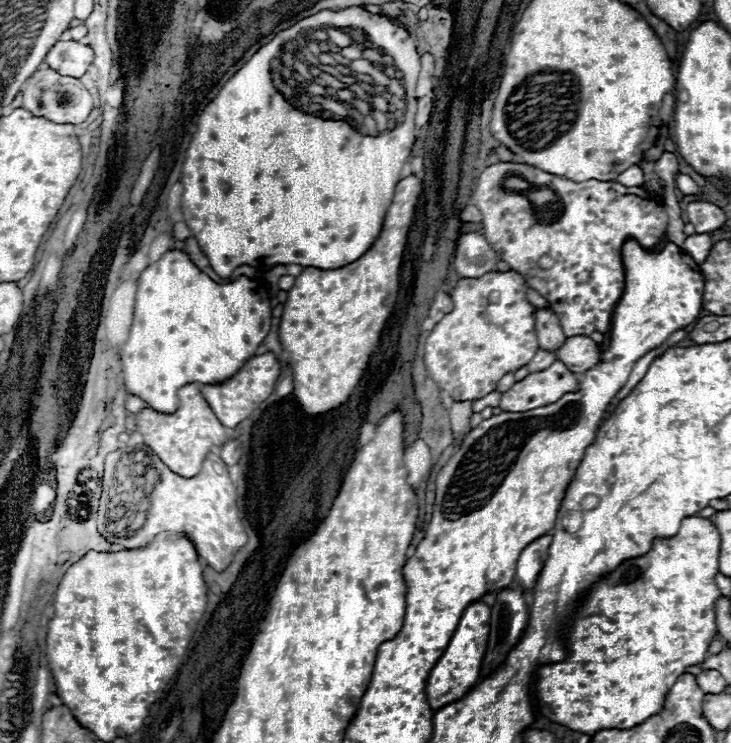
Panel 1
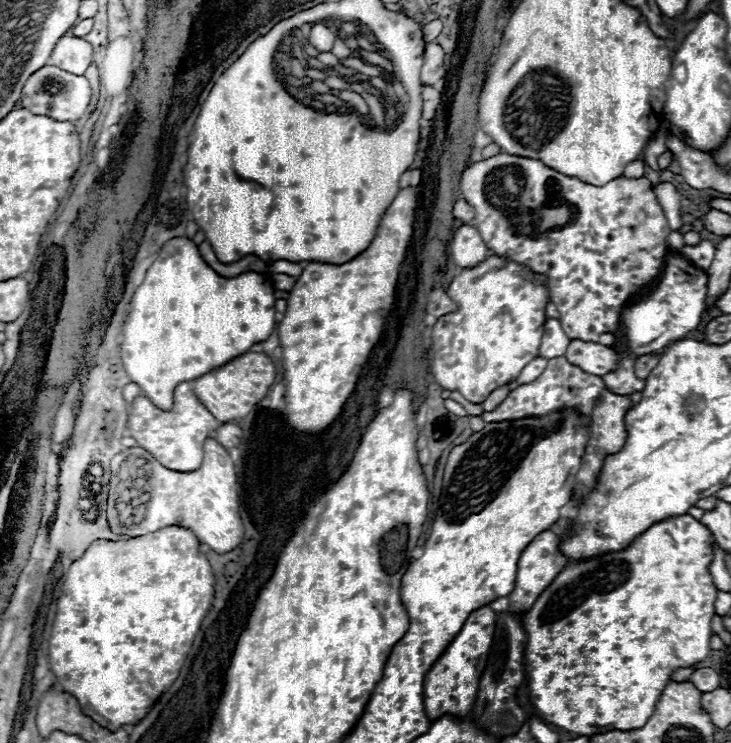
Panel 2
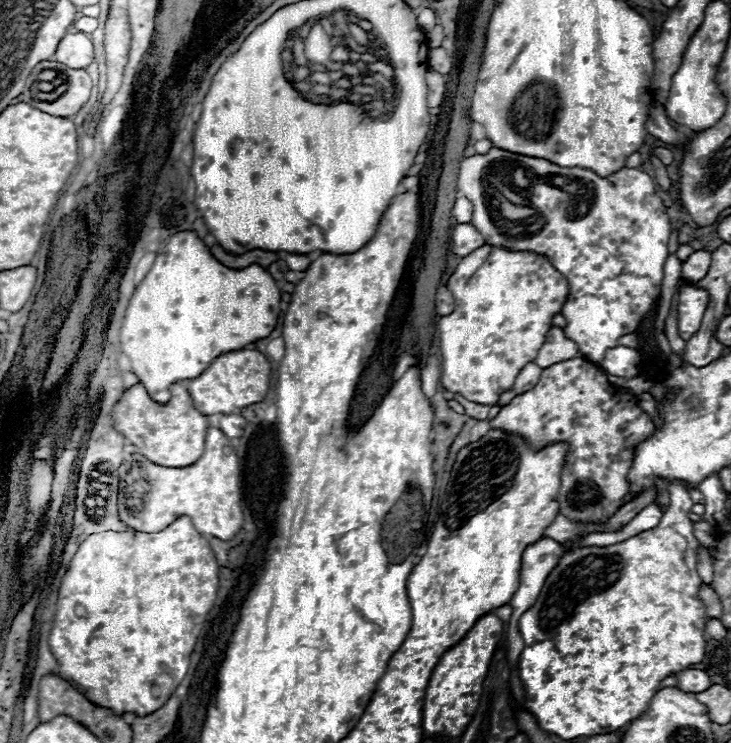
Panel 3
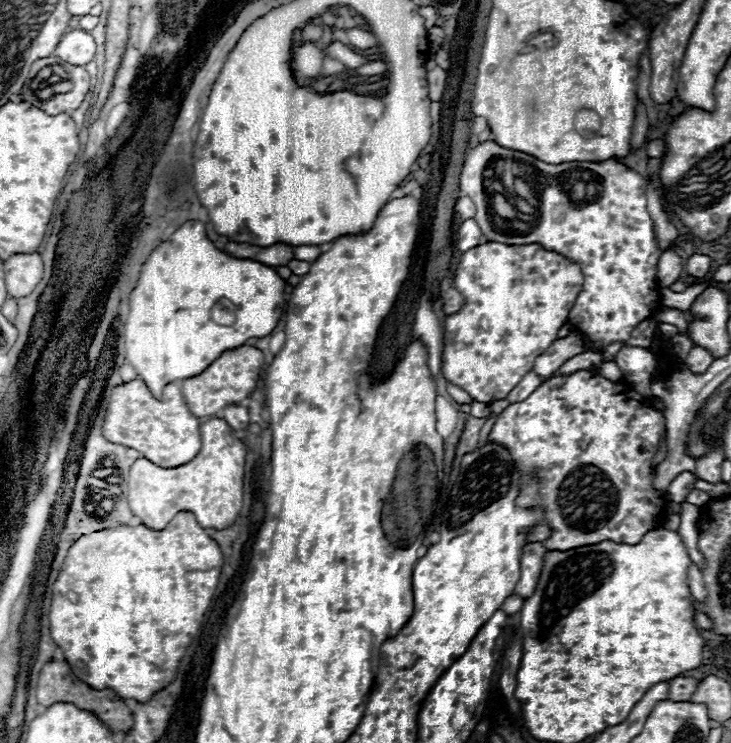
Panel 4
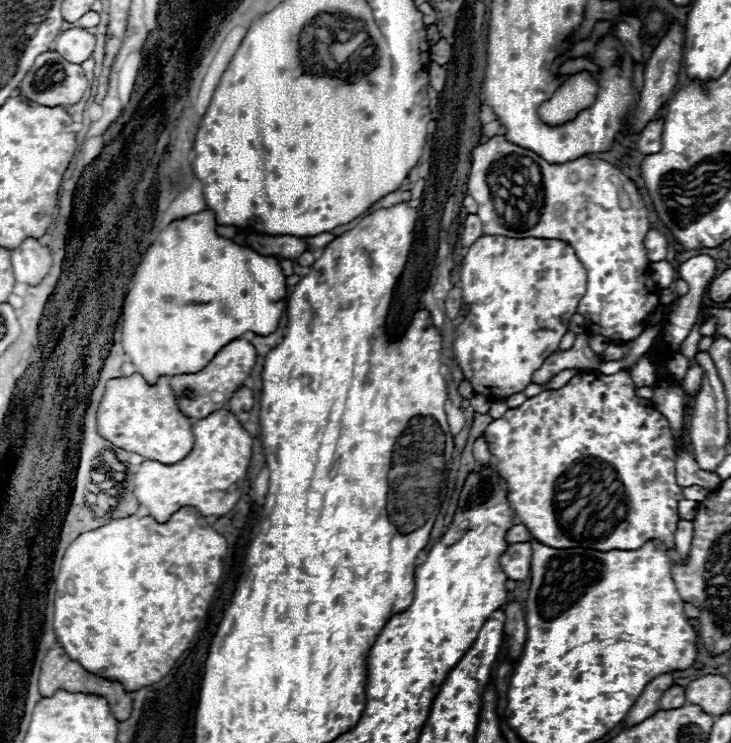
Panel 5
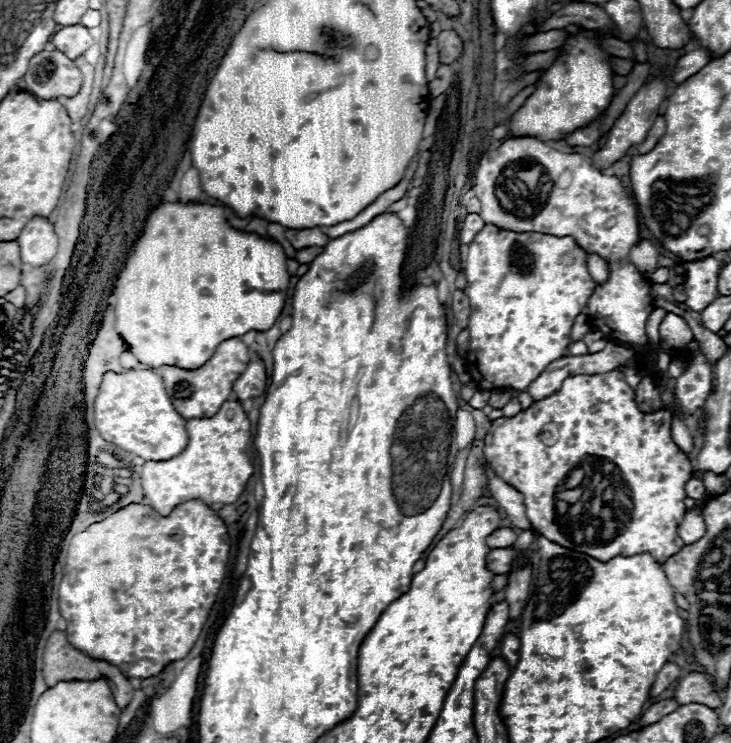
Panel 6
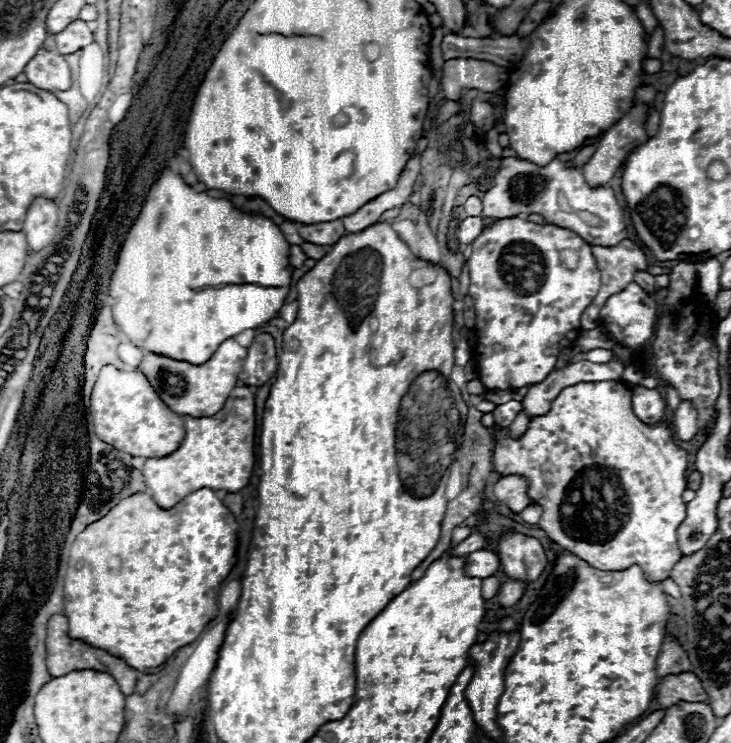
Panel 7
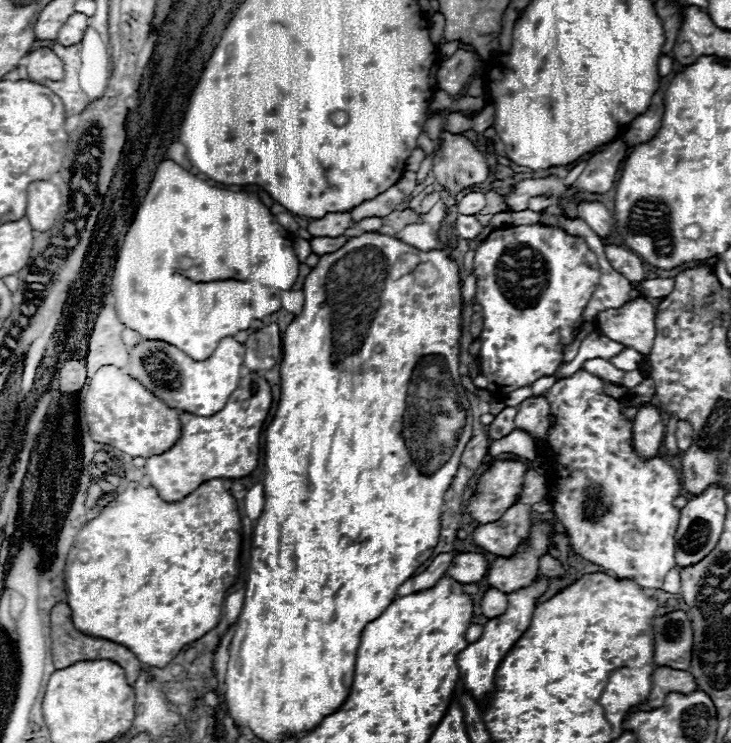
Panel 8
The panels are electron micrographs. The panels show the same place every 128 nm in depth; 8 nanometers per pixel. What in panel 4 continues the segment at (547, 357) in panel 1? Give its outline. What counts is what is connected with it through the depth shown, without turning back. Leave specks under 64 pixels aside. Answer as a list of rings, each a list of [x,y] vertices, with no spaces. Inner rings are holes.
[[[528,372],[528,374],[524,376],[524,380],[506,396],[506,400],[508,400],[510,404],[520,402],[520,400],[526,400],[540,384],[542,384],[542,378],[540,378],[540,376],[534,376],[534,372]]]

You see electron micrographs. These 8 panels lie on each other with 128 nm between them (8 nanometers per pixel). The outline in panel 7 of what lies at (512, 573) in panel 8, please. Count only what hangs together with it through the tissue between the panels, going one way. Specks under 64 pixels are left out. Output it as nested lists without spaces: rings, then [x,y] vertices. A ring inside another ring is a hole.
[[[506,578],[502,584],[500,584],[500,590],[498,590],[498,600],[500,600],[500,606],[502,608],[508,608],[512,604],[516,604],[524,590],[526,590],[528,584],[520,582],[520,580],[512,580],[512,578]]]

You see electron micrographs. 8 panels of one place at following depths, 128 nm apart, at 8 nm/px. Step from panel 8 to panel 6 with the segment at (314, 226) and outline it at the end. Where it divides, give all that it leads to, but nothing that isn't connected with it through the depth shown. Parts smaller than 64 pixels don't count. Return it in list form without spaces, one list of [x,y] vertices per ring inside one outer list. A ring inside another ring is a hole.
[[[304,228],[304,230],[286,230],[286,238],[292,242],[294,248],[308,248],[308,246],[326,246],[330,238],[320,228]]]

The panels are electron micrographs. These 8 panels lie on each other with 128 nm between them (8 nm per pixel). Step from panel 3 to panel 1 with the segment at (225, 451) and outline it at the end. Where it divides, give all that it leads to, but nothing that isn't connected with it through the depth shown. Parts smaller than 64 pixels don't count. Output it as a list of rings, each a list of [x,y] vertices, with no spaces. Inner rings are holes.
[[[210,452],[204,460],[204,466],[198,476],[182,478],[166,468],[158,456],[154,456],[154,490],[152,496],[144,500],[144,518],[146,524],[134,532],[134,536],[126,536],[126,540],[118,540],[118,544],[126,550],[146,546],[158,532],[182,532],[186,534],[194,546],[198,556],[210,564],[214,570],[224,570],[234,554],[246,544],[246,530],[238,516],[236,508],[236,486],[228,476],[228,466],[224,460]]]

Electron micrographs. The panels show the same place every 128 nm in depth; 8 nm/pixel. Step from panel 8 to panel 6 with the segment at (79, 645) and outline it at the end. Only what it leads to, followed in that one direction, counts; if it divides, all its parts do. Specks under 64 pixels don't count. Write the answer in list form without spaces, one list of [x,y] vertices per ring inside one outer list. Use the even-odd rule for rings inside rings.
[[[54,630],[46,642],[46,648],[44,648],[44,680],[48,686],[54,686],[58,682],[66,682],[66,680],[100,680],[104,678],[112,692],[114,692],[114,700],[116,704],[122,708],[126,708],[132,700],[132,694],[134,694],[134,686],[130,682],[130,678],[126,678],[120,668],[112,666],[110,662],[104,662],[104,660],[92,660],[90,656],[86,656],[84,652],[76,650],[68,638],[66,638],[66,632],[62,630]]]

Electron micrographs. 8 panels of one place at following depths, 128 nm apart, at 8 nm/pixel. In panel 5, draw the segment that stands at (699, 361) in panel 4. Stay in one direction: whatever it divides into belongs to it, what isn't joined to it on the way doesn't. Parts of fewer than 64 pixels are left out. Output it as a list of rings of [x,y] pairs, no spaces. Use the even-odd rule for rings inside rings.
[[[692,360],[688,372],[682,378],[682,390],[686,396],[696,396],[700,386],[702,386],[702,368],[696,364],[696,360]]]

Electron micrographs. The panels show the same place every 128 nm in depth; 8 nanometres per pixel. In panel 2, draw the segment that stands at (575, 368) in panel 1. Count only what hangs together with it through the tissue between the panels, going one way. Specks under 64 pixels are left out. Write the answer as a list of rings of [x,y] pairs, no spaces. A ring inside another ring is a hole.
[[[572,340],[570,348],[566,350],[566,360],[570,360],[572,364],[578,364],[582,370],[586,370],[590,374],[604,376],[618,368],[620,354],[610,346],[586,344],[582,340]]]

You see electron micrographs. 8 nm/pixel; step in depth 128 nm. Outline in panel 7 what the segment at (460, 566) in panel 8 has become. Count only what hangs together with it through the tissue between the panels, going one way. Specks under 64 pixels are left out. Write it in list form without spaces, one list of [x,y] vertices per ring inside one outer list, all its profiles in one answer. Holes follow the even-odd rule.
[[[476,550],[468,556],[464,574],[472,578],[488,578],[498,572],[498,564],[500,560],[492,550]]]

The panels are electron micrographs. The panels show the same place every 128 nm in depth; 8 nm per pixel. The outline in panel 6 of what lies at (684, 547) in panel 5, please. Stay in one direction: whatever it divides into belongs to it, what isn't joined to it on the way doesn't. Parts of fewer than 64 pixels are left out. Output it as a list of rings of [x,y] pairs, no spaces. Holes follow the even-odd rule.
[[[706,490],[704,496],[696,502],[696,506],[684,514],[684,520],[678,528],[678,534],[680,534],[684,544],[694,544],[696,540],[700,540],[706,534],[706,522],[702,516],[702,506],[706,504],[708,498],[710,498],[710,492]]]

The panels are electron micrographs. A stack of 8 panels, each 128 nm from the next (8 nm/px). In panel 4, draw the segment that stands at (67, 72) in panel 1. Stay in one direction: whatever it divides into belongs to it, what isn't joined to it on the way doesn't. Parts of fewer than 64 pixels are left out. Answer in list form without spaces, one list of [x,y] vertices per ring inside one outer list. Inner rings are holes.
[[[70,30],[68,34],[62,36],[62,40],[58,42],[54,54],[62,60],[66,60],[68,64],[74,66],[84,66],[94,58],[96,52],[96,42],[90,34],[86,34],[84,30]]]

